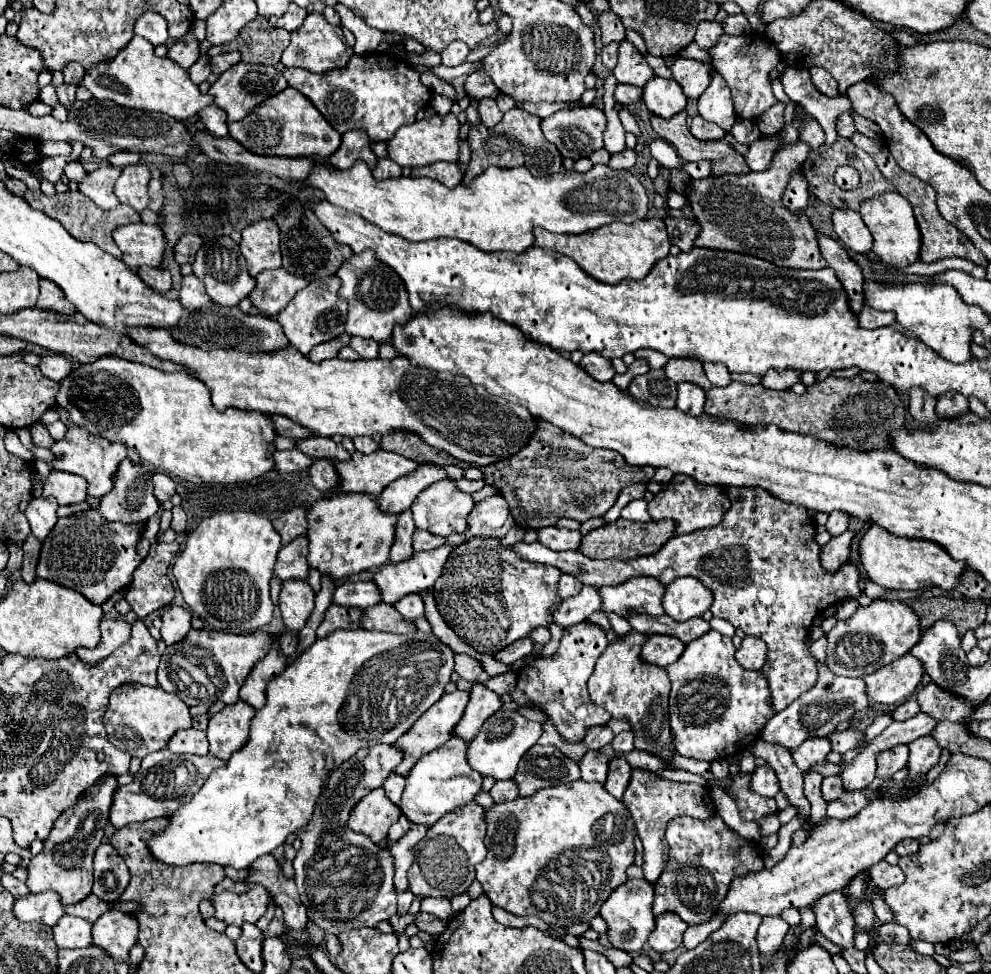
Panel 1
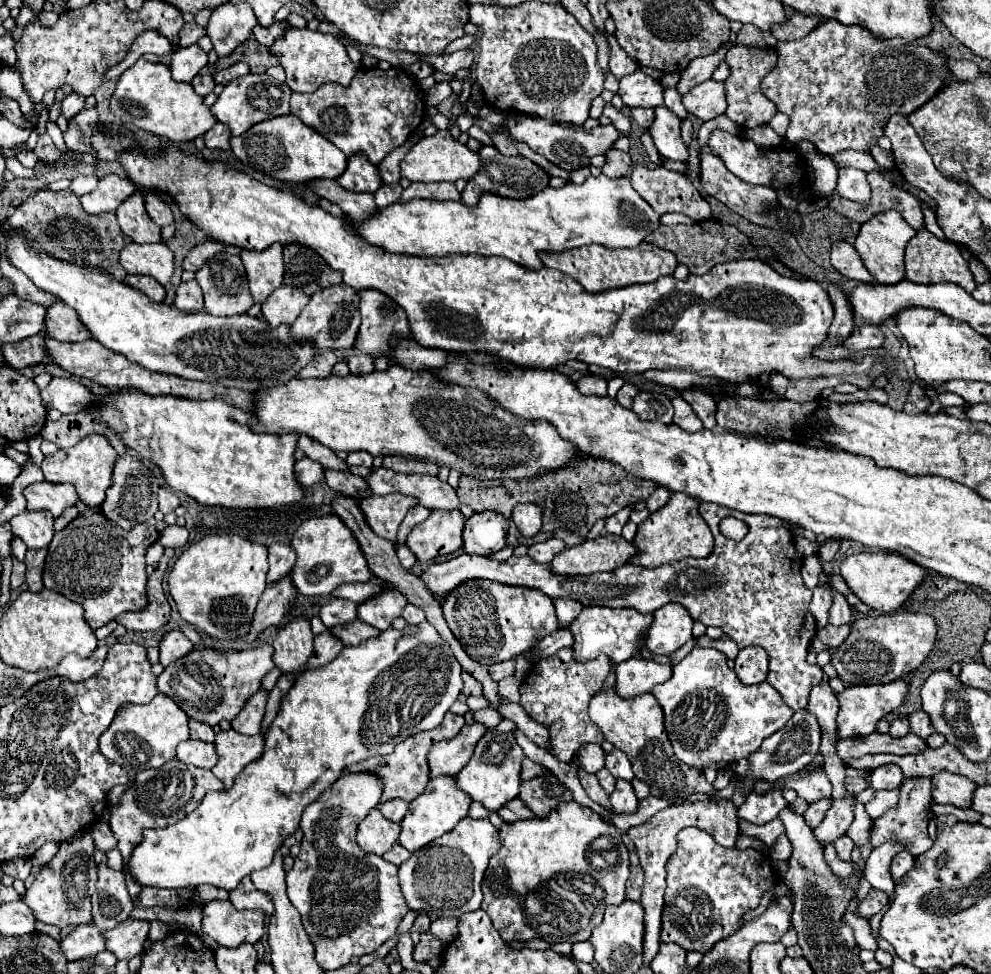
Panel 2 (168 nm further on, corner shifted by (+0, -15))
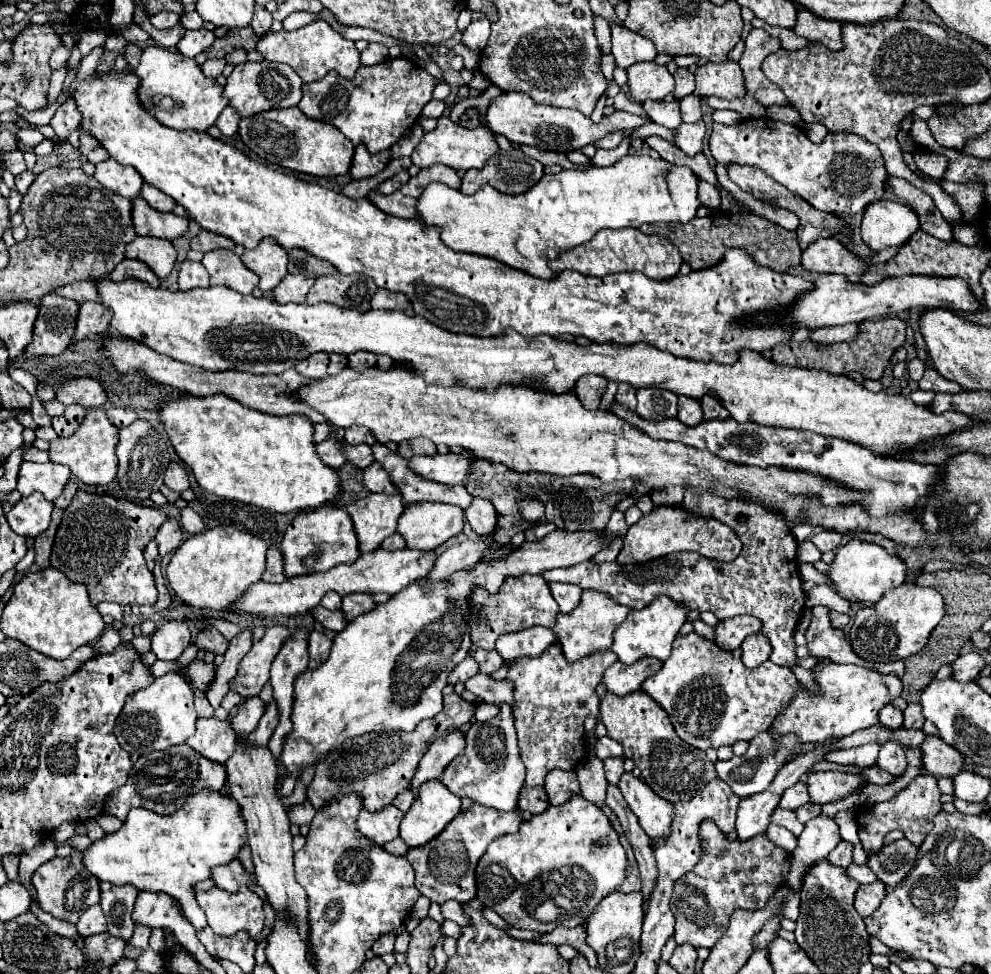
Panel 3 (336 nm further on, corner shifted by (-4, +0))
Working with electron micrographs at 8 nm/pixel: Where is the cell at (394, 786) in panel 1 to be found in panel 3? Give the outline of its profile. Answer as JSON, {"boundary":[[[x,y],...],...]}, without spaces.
{"boundary":[[[409,790],[409,792],[401,792],[401,796],[397,796],[395,800],[393,800],[393,806],[397,806],[401,812],[407,812],[409,810],[409,806],[413,804],[413,800],[415,800],[415,794]]]}

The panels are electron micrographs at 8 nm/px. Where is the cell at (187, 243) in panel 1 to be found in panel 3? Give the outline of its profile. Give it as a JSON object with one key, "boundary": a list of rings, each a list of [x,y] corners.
{"boundary":[[[201,230],[201,232],[191,240],[191,248],[193,248],[193,250],[201,250],[201,252],[209,252],[209,250],[217,250],[217,248],[233,250],[235,244],[233,244],[233,240],[229,240],[229,238],[225,238],[225,236],[217,236],[217,234],[213,234],[213,232]]]}

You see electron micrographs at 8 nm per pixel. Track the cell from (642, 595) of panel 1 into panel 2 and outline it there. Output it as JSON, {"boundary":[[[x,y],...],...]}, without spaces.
{"boundary":[[[583,607],[581,615],[569,625],[575,637],[575,657],[579,661],[591,661],[597,655],[605,653],[611,661],[621,663],[637,655],[637,639],[649,631],[649,623],[653,623],[653,615],[641,615],[633,609],[609,609],[609,607]]]}

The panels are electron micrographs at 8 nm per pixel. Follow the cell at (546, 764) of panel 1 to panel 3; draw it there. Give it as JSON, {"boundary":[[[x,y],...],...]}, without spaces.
{"boundary":[[[553,770],[547,774],[545,780],[545,790],[549,796],[549,802],[553,806],[557,804],[565,804],[573,794],[579,794],[579,782],[577,782],[577,774],[573,770]]]}

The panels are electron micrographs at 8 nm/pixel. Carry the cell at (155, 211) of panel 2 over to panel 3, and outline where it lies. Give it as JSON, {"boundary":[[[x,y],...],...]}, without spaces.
{"boundary":[[[143,184],[143,188],[141,188],[141,198],[145,198],[145,202],[147,202],[151,208],[159,210],[159,212],[171,212],[173,206],[175,206],[175,200],[173,200],[173,198],[169,198],[167,194],[163,194],[161,190],[157,190],[157,188],[151,186],[151,184]]]}

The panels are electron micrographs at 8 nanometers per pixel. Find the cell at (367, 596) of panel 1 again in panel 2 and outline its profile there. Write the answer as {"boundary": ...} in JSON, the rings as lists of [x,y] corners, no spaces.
{"boundary":[[[331,599],[327,605],[321,607],[319,617],[325,627],[351,623],[357,619],[357,603],[349,603],[347,599]]]}

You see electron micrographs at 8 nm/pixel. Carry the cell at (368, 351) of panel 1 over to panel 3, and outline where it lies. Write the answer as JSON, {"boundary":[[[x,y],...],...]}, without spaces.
{"boundary":[[[355,352],[347,356],[347,366],[359,372],[365,372],[375,364],[377,364],[377,356],[373,356],[373,352]]]}

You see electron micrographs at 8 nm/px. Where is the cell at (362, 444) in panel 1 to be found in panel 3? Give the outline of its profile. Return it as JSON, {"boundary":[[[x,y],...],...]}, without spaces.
{"boundary":[[[347,428],[345,430],[345,442],[347,444],[375,444],[375,436],[367,432],[367,428]]]}

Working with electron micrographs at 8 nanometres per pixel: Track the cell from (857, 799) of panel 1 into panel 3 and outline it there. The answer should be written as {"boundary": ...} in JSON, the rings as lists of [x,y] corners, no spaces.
{"boundary":[[[841,840],[841,842],[837,844],[837,848],[835,848],[833,852],[829,852],[827,862],[829,862],[829,864],[837,864],[837,866],[841,866],[841,868],[847,868],[847,866],[853,862],[853,844]]]}

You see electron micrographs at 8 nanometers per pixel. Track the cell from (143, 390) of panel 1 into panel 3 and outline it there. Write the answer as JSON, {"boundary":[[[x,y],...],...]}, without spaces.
{"boundary":[[[217,394],[205,398],[183,396],[171,400],[163,404],[159,418],[171,438],[177,456],[193,470],[199,486],[221,498],[267,508],[279,514],[291,514],[299,510],[315,510],[321,504],[333,502],[341,490],[337,470],[321,462],[317,456],[313,442],[313,422],[307,416],[269,416]]]}

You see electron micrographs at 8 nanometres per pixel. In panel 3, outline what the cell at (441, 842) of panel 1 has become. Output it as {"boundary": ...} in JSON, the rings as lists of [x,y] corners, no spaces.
{"boundary":[[[473,804],[465,814],[459,814],[449,822],[447,830],[441,832],[429,844],[409,850],[405,856],[415,870],[415,884],[423,896],[427,896],[435,904],[443,904],[447,900],[457,900],[467,904],[475,898],[475,866],[483,856],[489,842],[499,836],[515,834],[521,826],[523,818],[519,810],[501,812],[493,808],[485,808],[481,804]]]}

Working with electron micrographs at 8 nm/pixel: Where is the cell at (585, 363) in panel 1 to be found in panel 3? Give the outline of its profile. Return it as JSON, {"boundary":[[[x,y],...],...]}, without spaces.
{"boundary":[[[583,376],[573,392],[577,392],[577,398],[581,400],[581,404],[585,404],[585,408],[591,408],[591,410],[597,410],[599,408],[599,402],[601,402],[601,396],[607,388],[607,380],[601,378],[601,376]]]}

